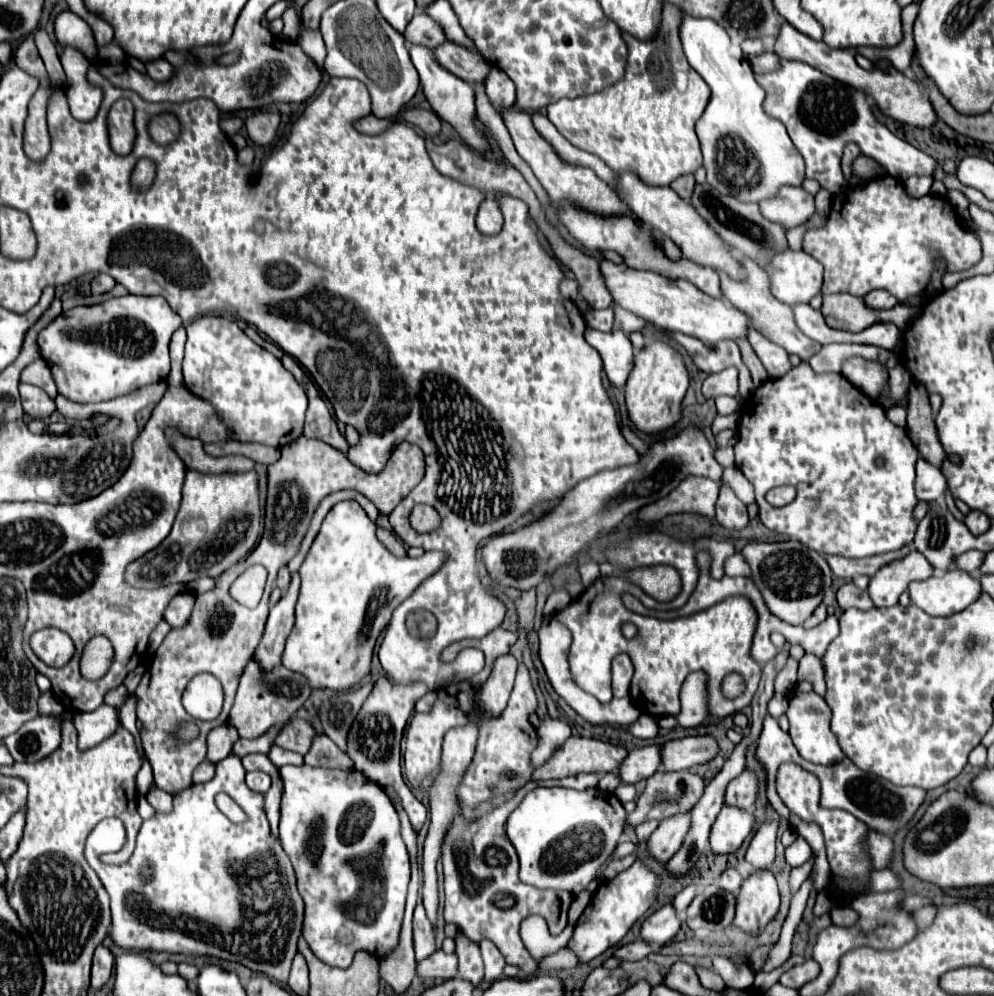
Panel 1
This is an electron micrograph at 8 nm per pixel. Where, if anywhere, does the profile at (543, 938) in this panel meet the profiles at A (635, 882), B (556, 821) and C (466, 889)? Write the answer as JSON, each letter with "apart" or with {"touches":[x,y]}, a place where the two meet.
{"A":{"touches":[571,935]},"B":"apart","C":{"touches":[547,928]}}

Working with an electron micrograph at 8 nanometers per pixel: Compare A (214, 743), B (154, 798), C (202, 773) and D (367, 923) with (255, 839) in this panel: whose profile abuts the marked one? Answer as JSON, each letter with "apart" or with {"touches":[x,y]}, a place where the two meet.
{"A":{"touches":[223,759]},"B":{"touches":[167,811]},"C":{"touches":[209,779]},"D":{"touches":[296,881]}}

